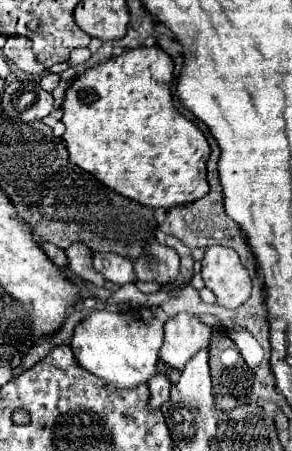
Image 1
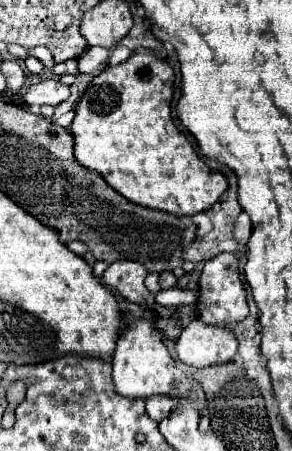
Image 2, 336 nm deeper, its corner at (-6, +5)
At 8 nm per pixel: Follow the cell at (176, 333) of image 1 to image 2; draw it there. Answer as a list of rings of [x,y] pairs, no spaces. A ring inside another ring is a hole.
[[[199,319],[191,321],[179,335],[177,357],[191,367],[211,367],[231,363],[237,353],[237,339],[233,331],[205,325]]]

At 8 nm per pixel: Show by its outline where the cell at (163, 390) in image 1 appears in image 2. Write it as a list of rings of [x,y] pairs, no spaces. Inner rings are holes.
[[[147,397],[145,399],[145,405],[147,405],[147,415],[153,419],[153,421],[161,421],[165,419],[173,409],[175,409],[175,401],[173,399],[167,399],[167,397]]]

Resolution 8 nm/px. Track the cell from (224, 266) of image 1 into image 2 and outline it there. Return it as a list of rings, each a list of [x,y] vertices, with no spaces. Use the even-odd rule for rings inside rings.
[[[219,253],[211,261],[205,263],[201,279],[199,279],[199,299],[195,303],[199,311],[199,321],[207,325],[227,325],[227,323],[237,323],[243,321],[249,315],[247,307],[247,295],[245,287],[239,275],[237,267],[237,257],[233,253]]]

